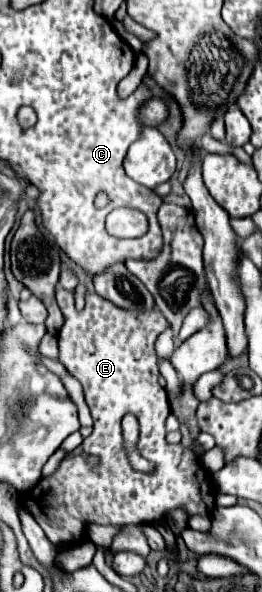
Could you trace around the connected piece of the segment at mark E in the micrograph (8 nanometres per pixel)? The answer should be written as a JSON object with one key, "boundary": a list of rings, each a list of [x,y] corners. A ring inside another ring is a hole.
{"boundary":[[[64,288],[56,290],[58,306],[66,318],[62,330],[58,332],[58,344],[60,344],[60,362],[68,368],[68,372],[80,380],[84,388],[84,398],[90,408],[90,414],[94,418],[94,432],[84,438],[82,450],[86,454],[94,454],[100,458],[100,466],[96,470],[90,470],[84,462],[84,456],[76,454],[70,458],[64,458],[58,466],[58,470],[46,478],[42,478],[32,492],[26,492],[20,496],[20,504],[32,514],[32,518],[42,526],[48,540],[56,548],[70,548],[76,542],[86,540],[88,526],[94,524],[130,524],[136,520],[136,524],[150,524],[156,520],[164,520],[172,508],[184,506],[188,514],[202,514],[210,516],[214,508],[214,482],[208,472],[204,472],[196,456],[182,448],[182,444],[168,444],[166,442],[166,428],[164,422],[170,414],[170,404],[166,390],[158,384],[158,360],[154,352],[156,338],[168,328],[168,320],[160,314],[160,310],[122,310],[114,306],[112,302],[100,298],[98,294],[86,294],[86,306],[82,310],[76,310],[74,306],[74,292],[68,292]],[[132,412],[139,422],[140,436],[138,450],[146,460],[154,464],[154,472],[138,472],[128,464],[126,452],[124,452],[124,440],[122,440],[122,428],[120,420],[124,414]]]}

